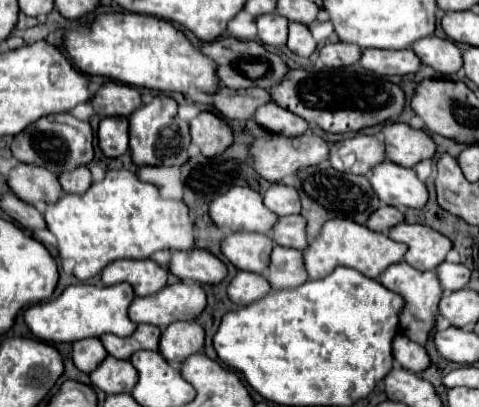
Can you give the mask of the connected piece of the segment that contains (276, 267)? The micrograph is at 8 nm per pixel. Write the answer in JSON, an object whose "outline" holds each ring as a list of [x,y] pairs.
{"outline":[[[279,245],[273,247],[267,281],[275,291],[303,285],[307,281],[307,271],[305,271],[301,251],[279,247]]]}

